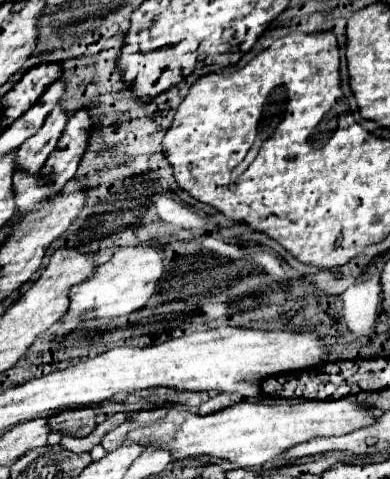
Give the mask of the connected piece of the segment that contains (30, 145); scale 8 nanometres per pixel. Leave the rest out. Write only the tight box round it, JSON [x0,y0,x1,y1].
[16,105,68,173]

